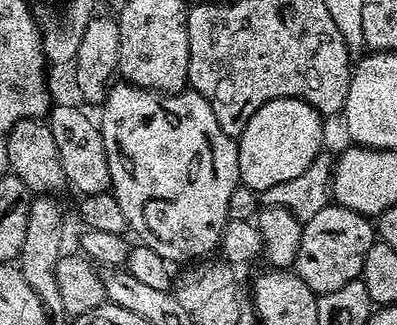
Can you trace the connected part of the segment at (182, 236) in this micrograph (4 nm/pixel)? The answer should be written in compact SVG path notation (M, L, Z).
M116 83L109 88L108 96L104 98L100 111L98 124L104 140L104 158L110 167L110 179L112 180L110 192L118 199L118 207L122 207L122 215L126 215L128 229L140 236L137 237L139 244L150 247L150 251L158 251L158 255L162 255L162 259L169 263L175 263L175 261L195 263L215 254L220 247L222 231L229 222L228 204L230 195L234 195L240 180L240 168L236 150L237 142L230 135L226 135L226 131L222 131L222 127L218 127L218 119L214 119L214 111L210 111L210 103L206 103L206 99L202 99L202 95L191 91L156 93L152 89L139 89L137 85Z

